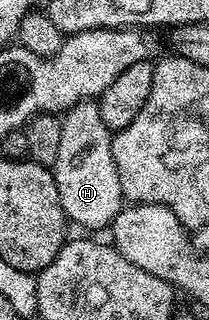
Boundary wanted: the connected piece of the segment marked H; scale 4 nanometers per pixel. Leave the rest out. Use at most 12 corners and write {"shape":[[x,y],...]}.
{"shape":[[95,99],[63,113],[50,167],[65,217],[107,229],[126,204]]}

